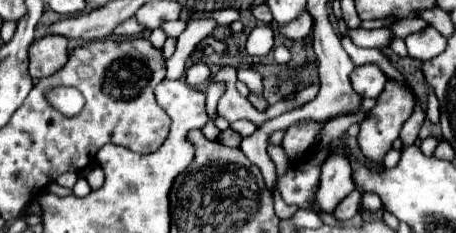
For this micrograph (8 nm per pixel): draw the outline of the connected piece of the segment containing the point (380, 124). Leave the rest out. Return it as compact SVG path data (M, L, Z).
M389 79L385 89L383 89L383 93L377 97L377 105L371 109L369 117L366 117L360 123L357 141L359 141L359 147L361 147L361 151L363 151L363 155L367 157L369 163L373 163L379 169L383 169L383 157L391 149L391 143L399 137L399 131L401 131L401 127L405 123L405 117L411 117L413 107L415 107L415 99L409 93L409 89L399 85L399 83L395 83L393 79Z

